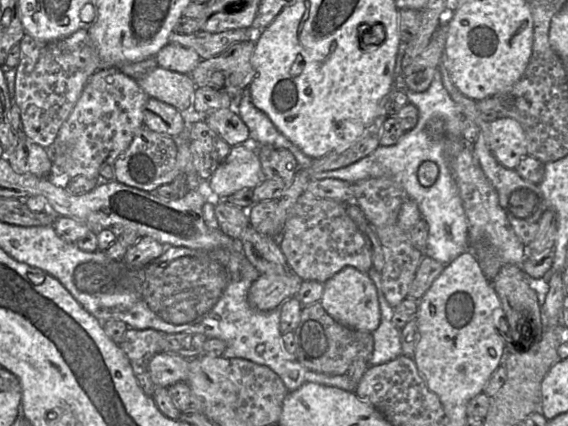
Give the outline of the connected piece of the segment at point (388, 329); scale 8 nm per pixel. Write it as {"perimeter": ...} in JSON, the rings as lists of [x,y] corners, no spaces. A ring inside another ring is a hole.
{"perimeter":[[[373,266],[367,274],[376,286],[381,313],[380,324],[371,333],[374,339],[374,347],[368,363],[373,366],[394,360],[403,355],[403,353],[400,330],[392,321],[394,308],[387,302],[382,290],[382,274],[375,270]]]}

